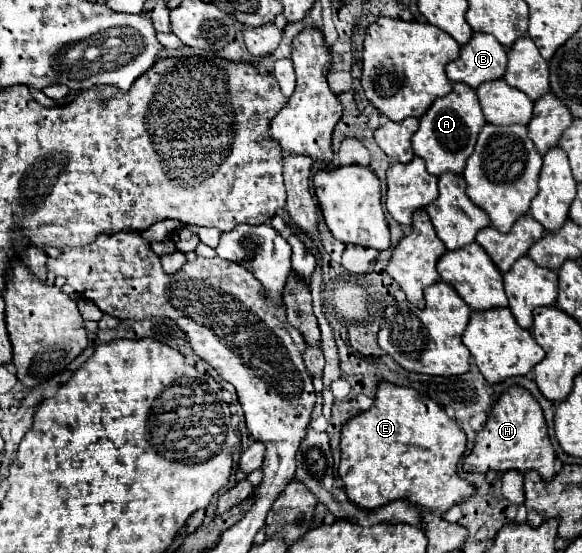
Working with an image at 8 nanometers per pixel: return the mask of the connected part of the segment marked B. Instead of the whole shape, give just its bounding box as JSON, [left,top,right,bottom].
[446,32,506,88]

